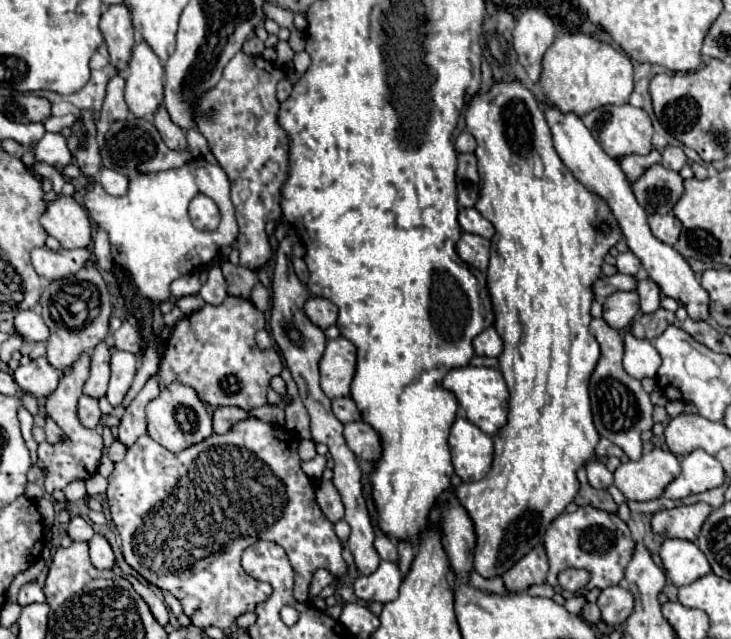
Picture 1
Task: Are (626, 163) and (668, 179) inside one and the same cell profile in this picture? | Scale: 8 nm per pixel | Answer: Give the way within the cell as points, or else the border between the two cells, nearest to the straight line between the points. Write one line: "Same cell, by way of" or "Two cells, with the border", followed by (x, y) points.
Two cells, with the border (631, 183), (638, 180), (650, 166), (662, 163)

